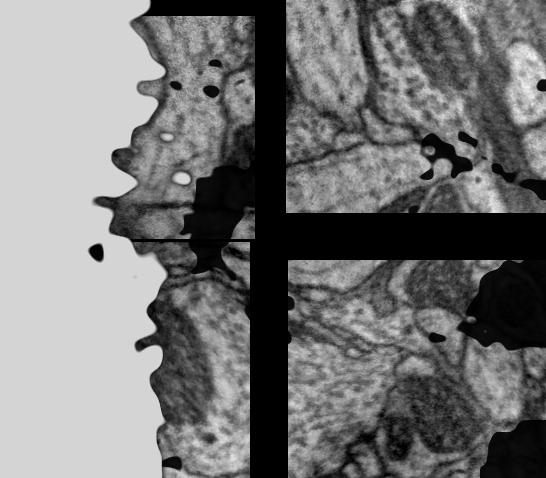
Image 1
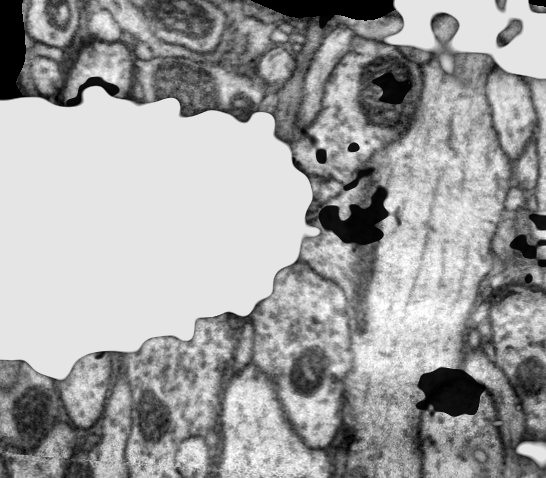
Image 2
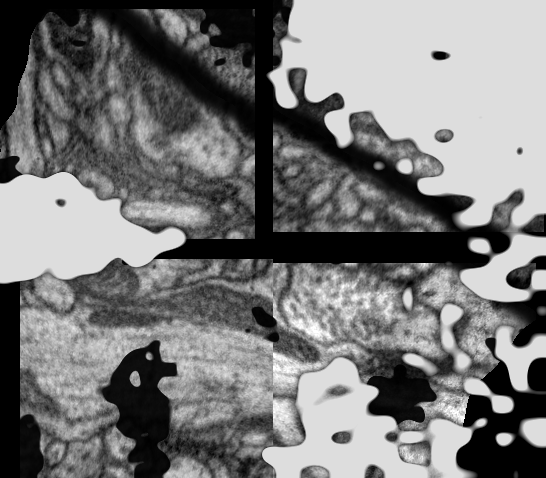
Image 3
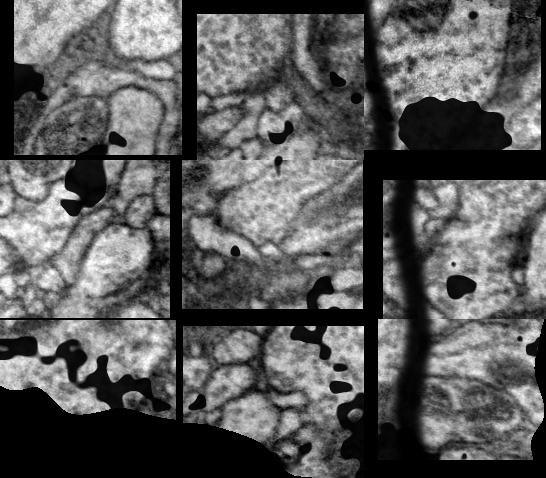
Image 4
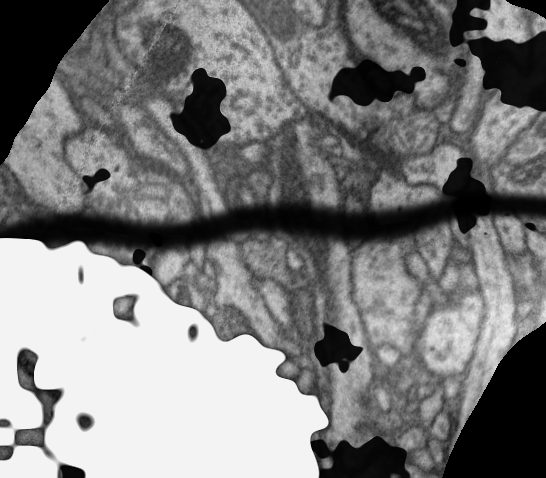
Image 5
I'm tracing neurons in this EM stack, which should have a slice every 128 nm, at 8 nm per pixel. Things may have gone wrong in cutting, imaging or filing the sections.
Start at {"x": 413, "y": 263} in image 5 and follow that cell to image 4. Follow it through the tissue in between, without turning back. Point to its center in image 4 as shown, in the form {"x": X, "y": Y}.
{"x": 291, "y": 422}

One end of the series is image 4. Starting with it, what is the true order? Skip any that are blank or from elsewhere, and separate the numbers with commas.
4, 5, 3, 2, 1

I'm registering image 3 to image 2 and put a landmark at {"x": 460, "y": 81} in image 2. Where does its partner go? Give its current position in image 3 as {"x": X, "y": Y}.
{"x": 89, "y": 351}

